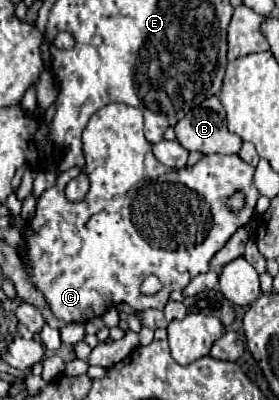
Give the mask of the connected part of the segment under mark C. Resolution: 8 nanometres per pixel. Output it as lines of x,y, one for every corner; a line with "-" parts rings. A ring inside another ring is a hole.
109,103
109,105
101,107
101,109
89,119
87,127
83,129
83,153
85,153
85,159
87,159
87,169
85,169
85,171
87,171
87,175
89,175
89,191
87,191
85,199
73,203
73,201
69,201
69,199
65,197
65,185
67,185
73,177
77,177
83,169
75,167
75,169
63,171
63,173
59,173
57,183
55,183
53,187
45,189
43,195
37,199
35,215
31,217
29,225
25,223
25,229
23,229
23,255
21,255
21,261
23,261
23,265
25,265
25,271
27,271
29,279
31,279
31,283
43,293
43,297
45,297
49,309
53,311
53,315
55,315
57,319
65,321
65,323
87,323
87,321
93,319
93,317
101,317
101,315
109,309
109,303
111,303
111,305
121,305
121,303
125,303
125,305
131,305
131,307
137,309
137,311
141,311
141,309
151,309
151,307
153,307
153,309
163,309
165,303
167,303
167,299
169,299
169,293
171,293
171,291
181,291
181,289
185,289
185,285
187,285
195,275
207,273
207,271
209,271
209,261
211,261
211,257
225,245
225,241
227,241
239,227
243,227
245,223
249,223
251,217
253,217
255,203
257,203
257,197
259,197
259,193
257,193
257,189
255,189
255,185
253,185
255,167
251,167
249,163
245,163
239,155
217,155
217,153
213,153
213,155
205,155
203,159
199,159
199,161
197,161
195,165
191,165
191,167
169,169
169,167
161,165
161,163
155,159
155,155
153,155
153,151
151,151
151,143
143,137
143,113
141,113
139,109
133,109
133,107
125,105
125,103
-
239,189
241,189
241,191
245,193
245,197
247,197
245,209
241,209
239,213
229,213
227,207
225,207
225,199
227,199
231,193
239,191
-
149,275
157,275
157,277
163,281
163,289
161,289
159,293
155,293
155,295
143,295
143,293
141,293
141,283
143,283
143,279
149,277

